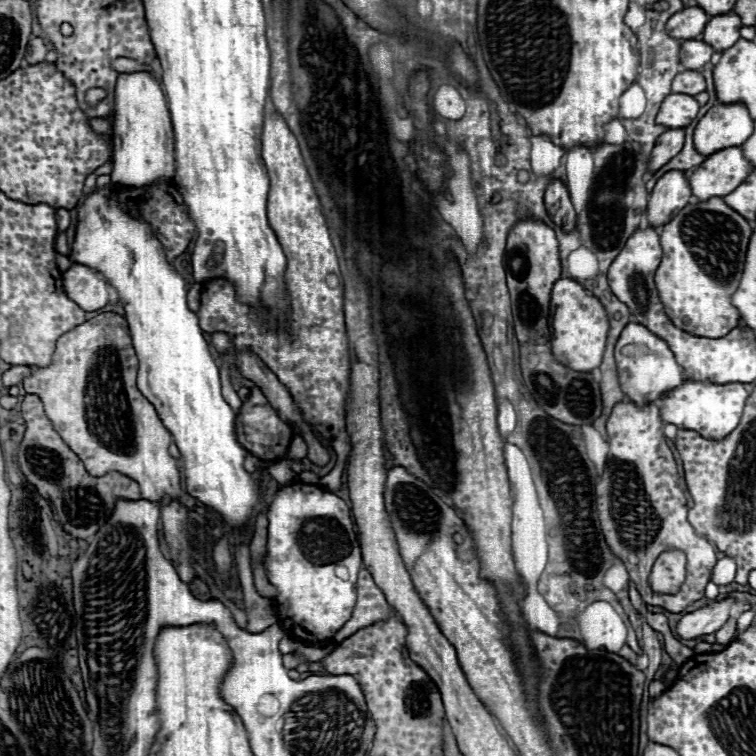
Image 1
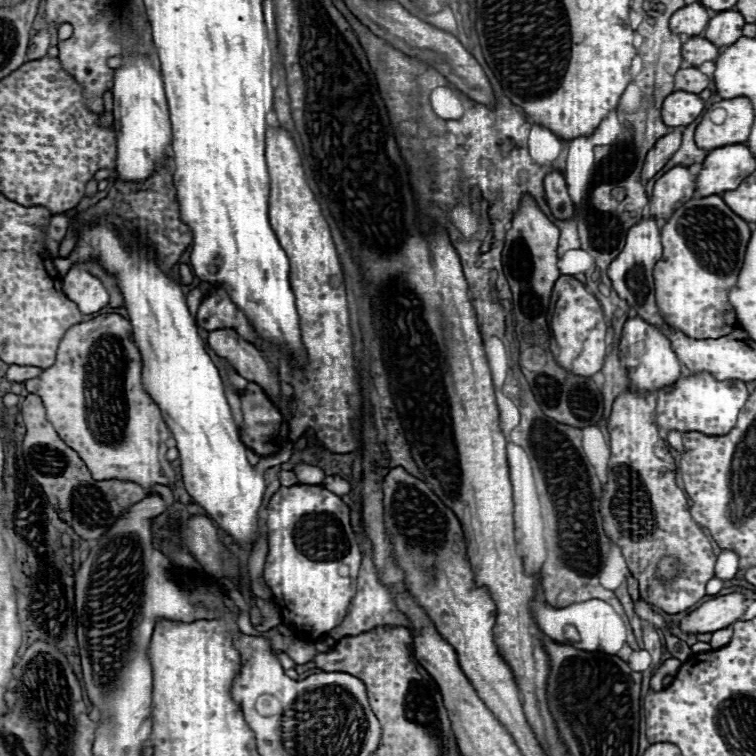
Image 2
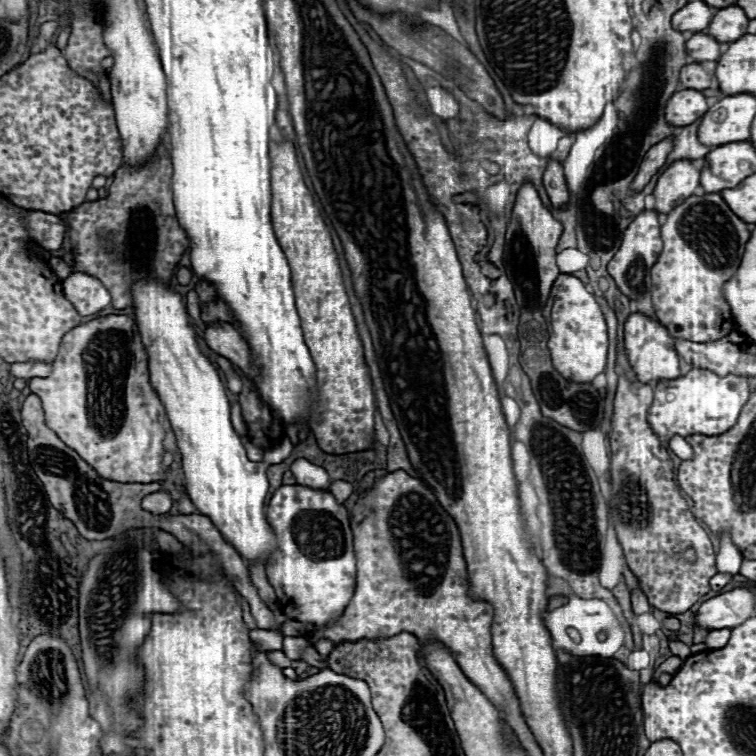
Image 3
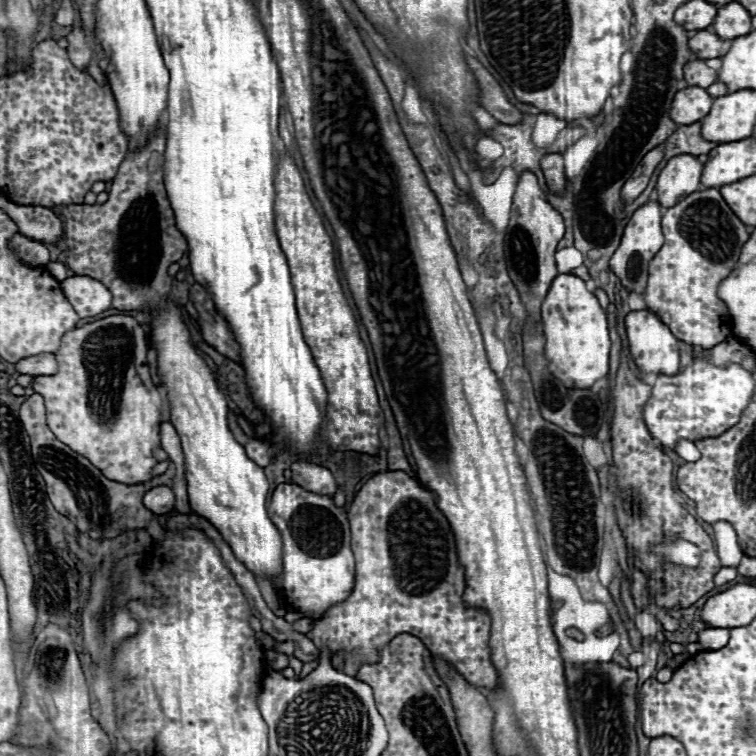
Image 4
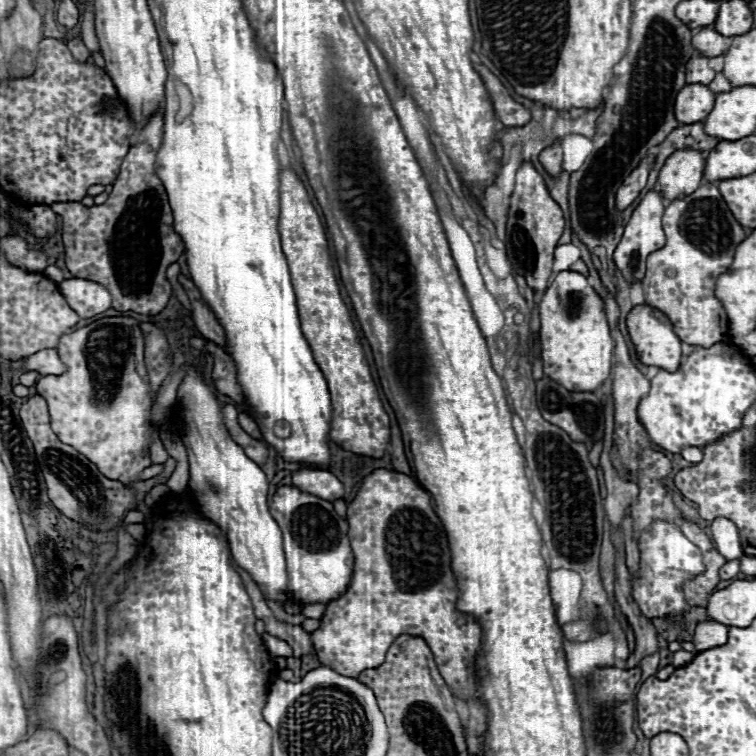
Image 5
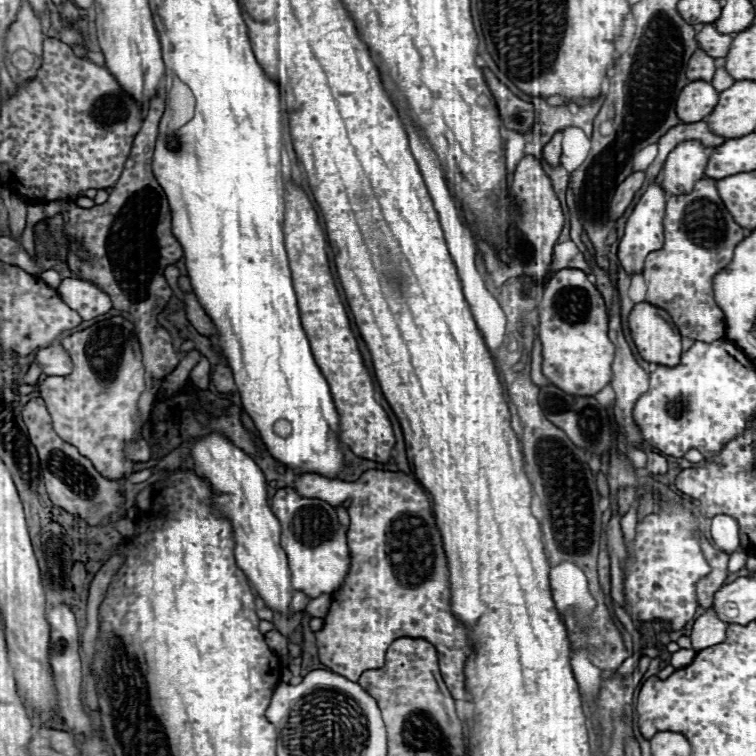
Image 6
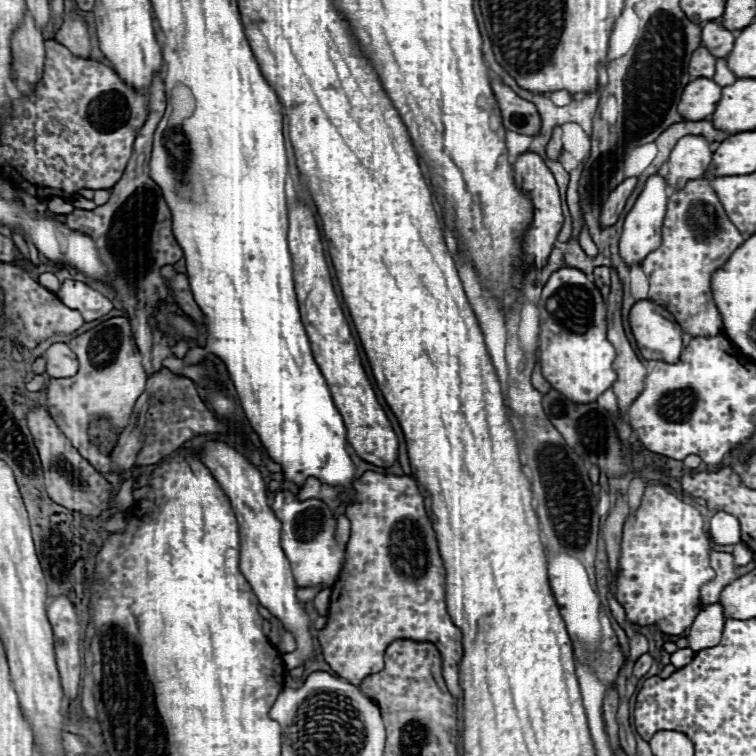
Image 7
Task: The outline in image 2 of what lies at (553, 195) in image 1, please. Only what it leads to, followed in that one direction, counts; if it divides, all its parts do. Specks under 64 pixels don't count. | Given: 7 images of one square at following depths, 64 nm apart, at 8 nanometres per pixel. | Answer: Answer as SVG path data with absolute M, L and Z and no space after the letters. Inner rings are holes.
M552 170L544 178L544 188L546 188L546 200L548 200L548 206L550 206L552 214L556 218L568 220L572 216L572 212L574 212L574 204L572 204L570 196L568 196L568 188L566 188L562 172Z

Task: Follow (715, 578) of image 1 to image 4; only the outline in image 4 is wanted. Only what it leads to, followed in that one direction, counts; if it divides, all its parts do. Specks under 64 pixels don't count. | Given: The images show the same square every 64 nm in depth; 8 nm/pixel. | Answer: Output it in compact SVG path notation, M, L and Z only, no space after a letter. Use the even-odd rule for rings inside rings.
M716 522L714 526L714 536L716 536L716 550L722 560L722 566L738 566L744 552L738 546L736 530L728 522Z

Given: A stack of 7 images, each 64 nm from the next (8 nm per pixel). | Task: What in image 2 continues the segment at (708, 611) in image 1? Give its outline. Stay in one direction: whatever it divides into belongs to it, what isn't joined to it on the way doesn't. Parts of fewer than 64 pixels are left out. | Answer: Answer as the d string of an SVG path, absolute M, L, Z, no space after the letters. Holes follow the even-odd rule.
M740 592L716 596L708 602L704 602L692 614L688 614L682 620L680 628L682 628L682 632L692 632L692 634L716 632L716 630L728 628L734 622L742 620L742 616L746 614L746 608L748 608L746 596Z

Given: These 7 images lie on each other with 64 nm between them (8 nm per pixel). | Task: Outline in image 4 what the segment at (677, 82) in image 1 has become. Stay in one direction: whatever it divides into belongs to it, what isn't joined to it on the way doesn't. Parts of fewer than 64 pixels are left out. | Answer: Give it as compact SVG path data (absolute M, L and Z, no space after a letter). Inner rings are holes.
M692 60L684 66L684 80L688 86L700 86L700 88L708 88L710 84L714 84L718 78L718 72L708 68L704 60Z

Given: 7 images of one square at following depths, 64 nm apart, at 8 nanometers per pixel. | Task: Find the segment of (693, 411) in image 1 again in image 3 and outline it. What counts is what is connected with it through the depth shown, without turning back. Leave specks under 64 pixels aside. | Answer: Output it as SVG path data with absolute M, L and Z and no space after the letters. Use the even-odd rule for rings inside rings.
M692 368L686 376L658 380L654 388L654 402L648 410L648 422L662 442L668 442L672 436L718 436L736 424L742 406L748 402L748 396L750 386L746 376L716 376L712 370Z

